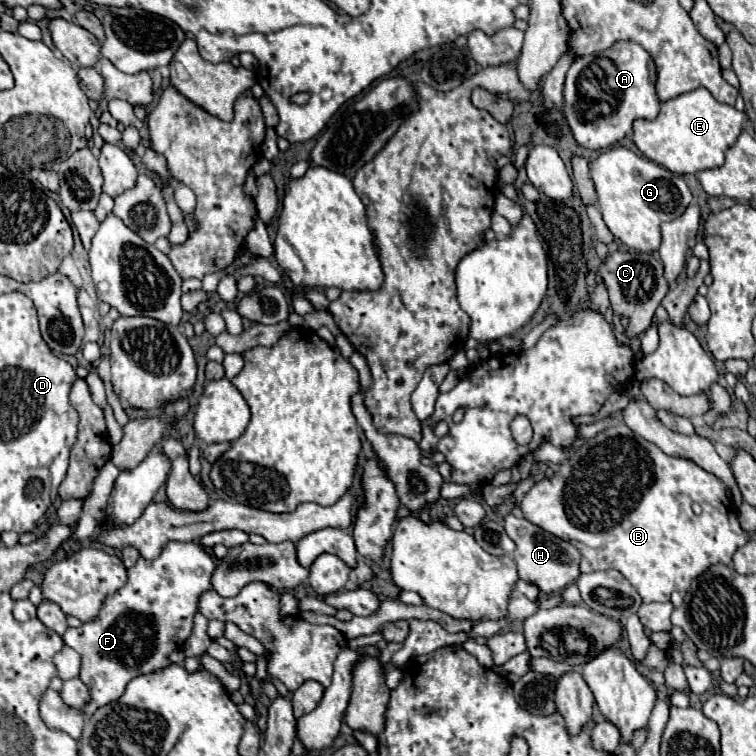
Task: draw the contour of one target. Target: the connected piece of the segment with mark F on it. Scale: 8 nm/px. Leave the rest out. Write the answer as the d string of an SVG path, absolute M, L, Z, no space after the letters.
M169 542L155 560L139 558L135 566L127 570L125 586L103 602L103 608L99 610L99 616L95 620L83 624L81 628L67 628L67 632L63 634L63 642L83 656L79 678L91 690L91 704L83 708L87 714L93 714L93 710L97 710L99 706L115 702L125 692L129 680L141 674L159 672L171 664L171 652L179 650L193 632L193 618L199 612L199 596L213 588L213 570L215 562L199 542Z

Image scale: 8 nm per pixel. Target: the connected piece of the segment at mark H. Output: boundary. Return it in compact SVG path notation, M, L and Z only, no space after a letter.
M515 514L505 516L505 532L517 544L515 552L513 552L513 560L517 564L519 576L523 580L535 584L543 594L561 592L561 590L565 590L565 586L569 586L571 582L575 582L579 578L581 554L571 542L565 542L565 540L545 532L543 528L531 524L529 520L517 518Z

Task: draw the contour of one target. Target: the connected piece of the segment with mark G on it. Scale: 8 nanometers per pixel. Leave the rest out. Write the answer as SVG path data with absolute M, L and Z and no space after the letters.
M615 146L599 154L591 164L591 180L597 192L597 206L611 234L625 246L639 252L655 252L661 246L661 222L679 218L693 202L693 194L683 176L631 152Z

